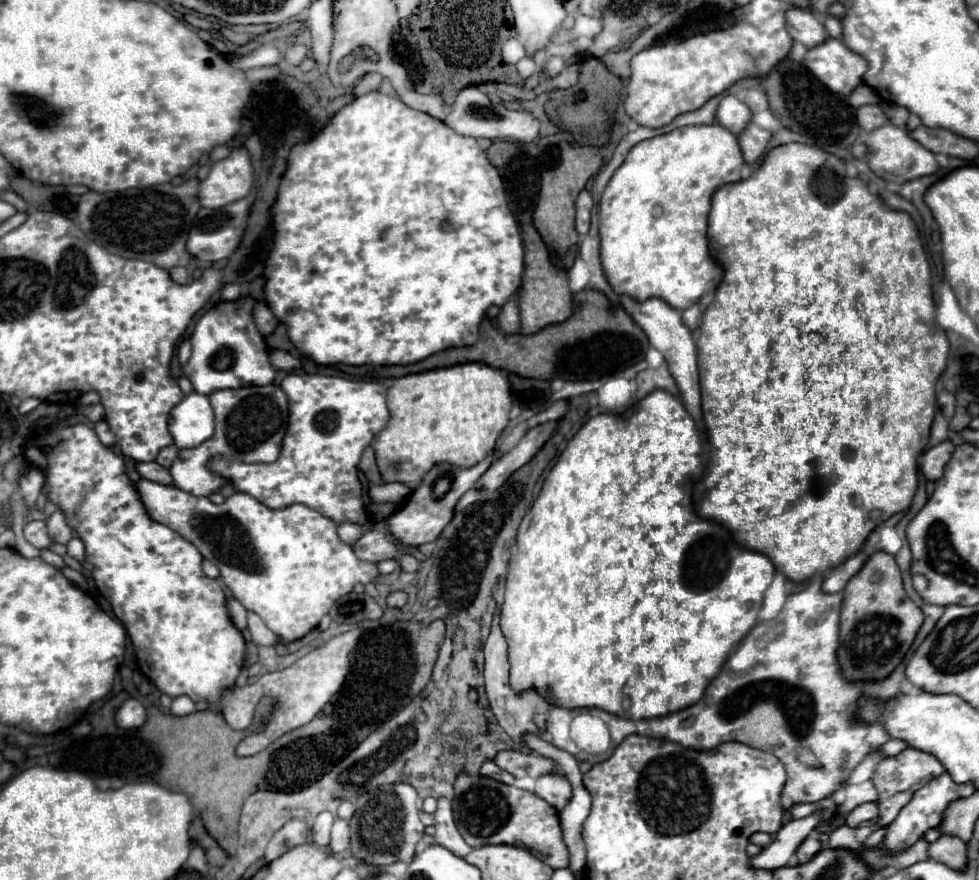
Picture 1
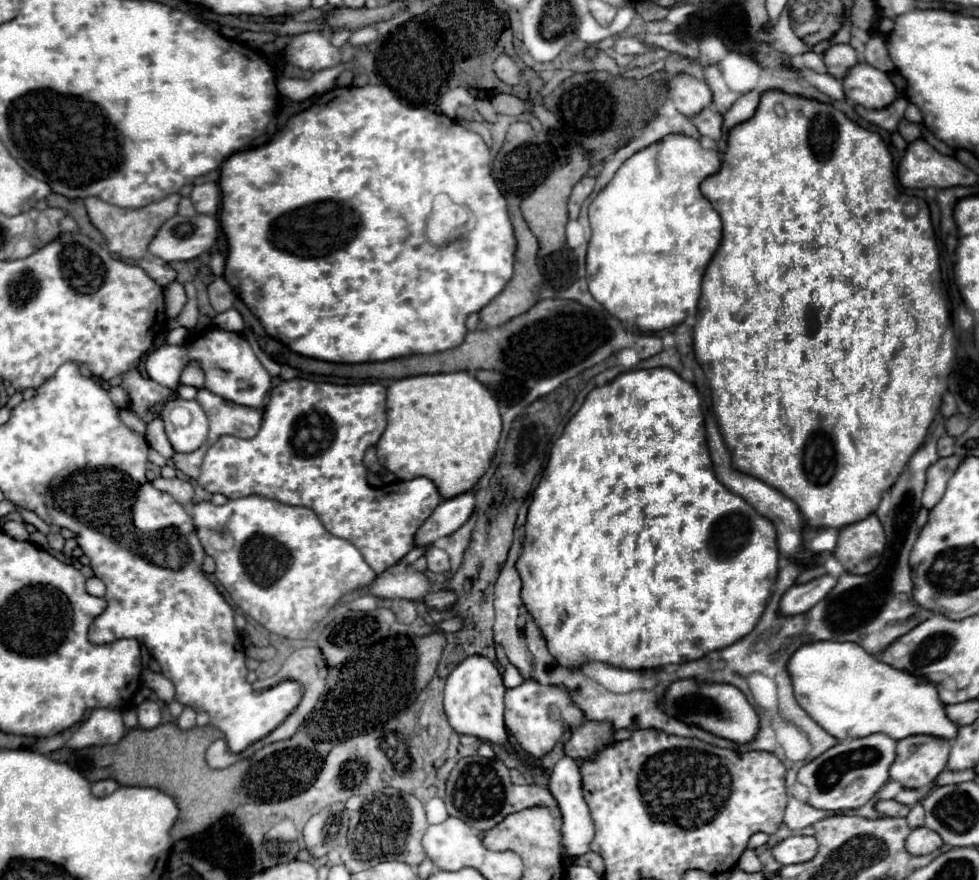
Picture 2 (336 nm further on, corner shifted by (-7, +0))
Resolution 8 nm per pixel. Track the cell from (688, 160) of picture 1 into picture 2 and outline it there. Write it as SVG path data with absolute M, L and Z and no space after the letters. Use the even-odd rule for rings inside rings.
M668 134L630 156L608 186L590 204L590 244L588 244L588 288L612 316L640 330L658 332L682 324L686 316L696 314L704 270L722 238L718 212L700 192L704 178L720 172L722 156L706 150L696 138Z

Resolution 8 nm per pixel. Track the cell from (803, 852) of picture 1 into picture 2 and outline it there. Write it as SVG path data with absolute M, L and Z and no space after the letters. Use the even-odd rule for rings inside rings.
M790 836L774 848L774 856L780 864L800 864L816 856L816 838L814 836Z

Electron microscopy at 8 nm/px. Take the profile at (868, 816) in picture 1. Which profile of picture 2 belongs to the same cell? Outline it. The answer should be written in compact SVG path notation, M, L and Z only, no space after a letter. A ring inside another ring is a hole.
M884 800L884 802L876 804L876 810L882 816L906 816L910 812L910 806L904 806L904 804L894 802L894 800Z

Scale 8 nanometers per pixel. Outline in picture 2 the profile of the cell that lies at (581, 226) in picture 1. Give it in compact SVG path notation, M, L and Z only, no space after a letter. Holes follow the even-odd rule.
M584 176L572 190L572 196L568 200L568 210L570 210L570 218L576 220L578 214L580 214L580 208L584 204L584 200L590 196L590 192L594 190L594 178L590 176Z

